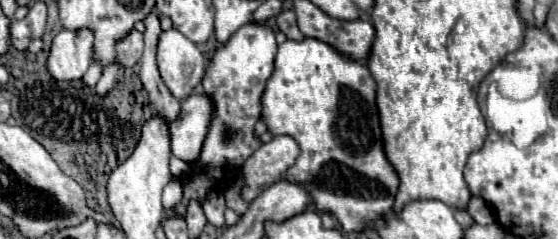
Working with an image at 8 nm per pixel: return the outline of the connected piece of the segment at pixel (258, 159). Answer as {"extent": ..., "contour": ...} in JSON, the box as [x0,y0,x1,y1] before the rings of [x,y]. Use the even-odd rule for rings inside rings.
{"extent":[243,134,301,202],"contour":[[[287,134],[275,136],[271,142],[263,144],[243,164],[243,176],[245,176],[243,198],[251,202],[267,186],[271,186],[271,182],[279,182],[279,178],[283,178],[283,174],[295,164],[299,154],[301,154],[299,144]]]}

